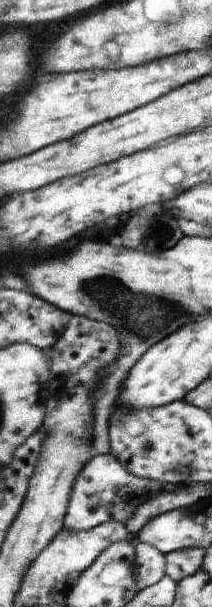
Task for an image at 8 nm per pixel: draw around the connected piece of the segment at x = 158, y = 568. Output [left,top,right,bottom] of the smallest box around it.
[136,541,166,590]

